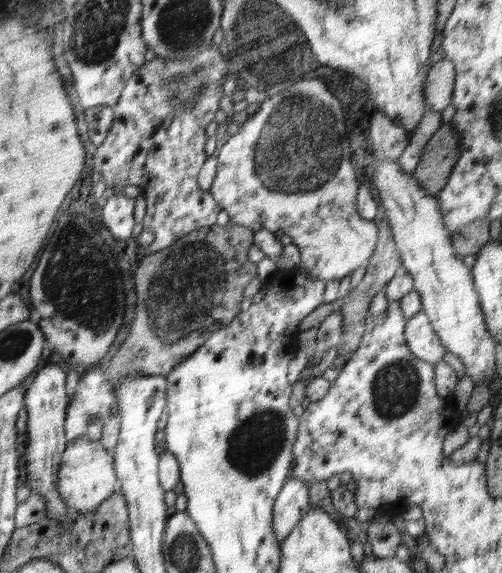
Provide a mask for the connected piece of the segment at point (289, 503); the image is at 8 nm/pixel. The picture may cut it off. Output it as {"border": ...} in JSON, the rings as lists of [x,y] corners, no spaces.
{"border":[[[290,477],[280,489],[272,508],[272,529],[280,544],[310,508],[309,496],[309,485],[296,477]]]}

